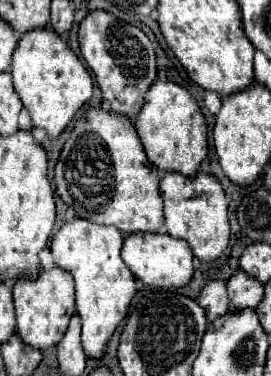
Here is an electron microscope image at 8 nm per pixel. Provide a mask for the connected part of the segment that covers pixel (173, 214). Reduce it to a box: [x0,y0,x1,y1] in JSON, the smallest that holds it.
[161,172,229,262]

